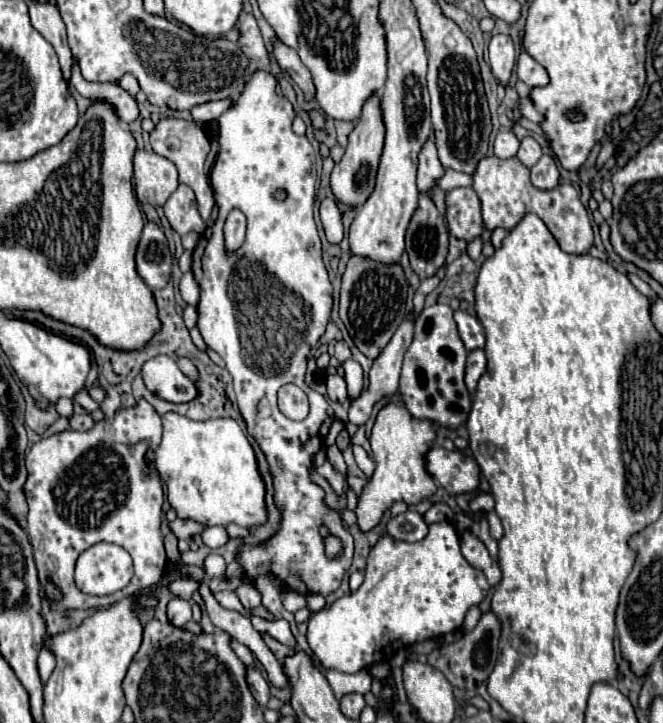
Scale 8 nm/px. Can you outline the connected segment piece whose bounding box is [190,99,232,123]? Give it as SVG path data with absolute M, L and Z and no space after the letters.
M224 99L224 101L208 101L208 103L202 103L202 105L196 105L190 113L192 113L192 117L198 123L206 123L206 121L218 119L222 115L222 111L226 111L230 105L232 105L230 99Z

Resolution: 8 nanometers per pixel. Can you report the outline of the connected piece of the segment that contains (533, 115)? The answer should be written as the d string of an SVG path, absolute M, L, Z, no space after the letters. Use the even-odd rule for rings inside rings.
M522 99L522 113L524 113L524 117L526 117L526 119L530 119L530 121L534 121L534 123L542 123L542 121L544 121L544 117L534 109L532 101Z

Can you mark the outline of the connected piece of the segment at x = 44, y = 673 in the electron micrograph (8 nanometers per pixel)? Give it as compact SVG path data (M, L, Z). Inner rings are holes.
M44 647L44 649L42 649L42 653L40 653L40 657L38 657L38 669L40 669L40 679L42 679L44 683L48 681L50 673L54 671L54 665L56 665L56 659L54 659L54 653L52 653L52 649Z

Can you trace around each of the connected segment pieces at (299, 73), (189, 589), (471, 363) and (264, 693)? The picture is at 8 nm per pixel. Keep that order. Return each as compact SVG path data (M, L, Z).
M276 41L274 43L274 59L276 63L280 65L280 69L284 69L294 81L296 85L304 91L304 97L306 99L312 99L314 97L314 85L312 85L312 75L308 73L308 69L302 65L298 53L284 45L282 41Z
M176 579L172 585L170 585L170 591L178 597L184 597L184 599L190 599L190 595L194 591L198 591L198 583L196 581L184 581L184 579Z
M482 349L470 351L468 361L466 361L466 375L464 375L464 381L466 381L466 387L468 387L470 395L474 393L476 383L482 377L484 371L486 371L486 355L484 355L484 351Z
M248 667L246 669L246 683L248 683L254 699L262 707L266 707L266 703L270 699L270 689L268 689L268 681L262 677L262 673L258 669L254 669L254 667Z

